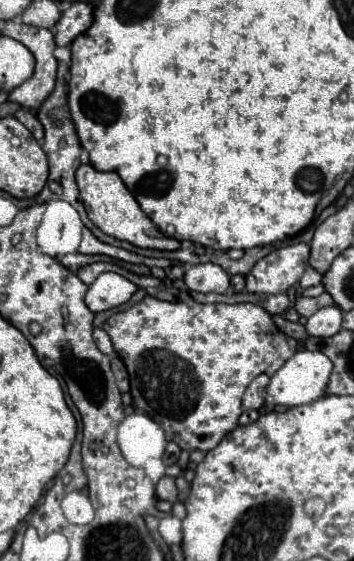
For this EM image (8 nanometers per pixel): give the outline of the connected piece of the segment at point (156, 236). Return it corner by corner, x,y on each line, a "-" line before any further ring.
82,164
76,170
76,182
78,182
78,188
80,188
80,196
82,196
82,202
84,202
88,218
104,234
134,244
138,248
152,250
174,250
174,248
180,248
180,242
176,246
176,240
164,236
152,224
152,220
142,212
142,208
138,206
138,202
128,192
128,188
124,186
122,178
116,172
100,172
100,170
94,170
92,164

